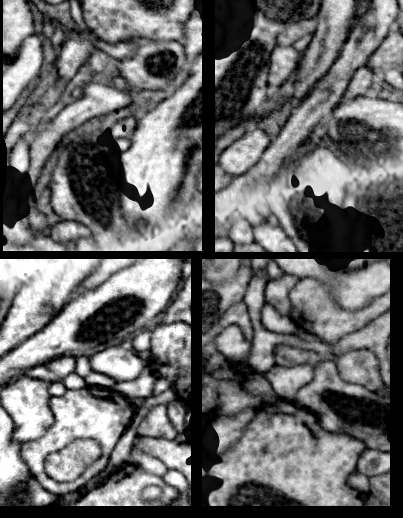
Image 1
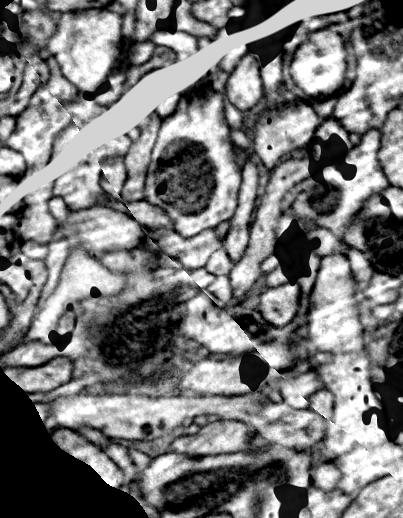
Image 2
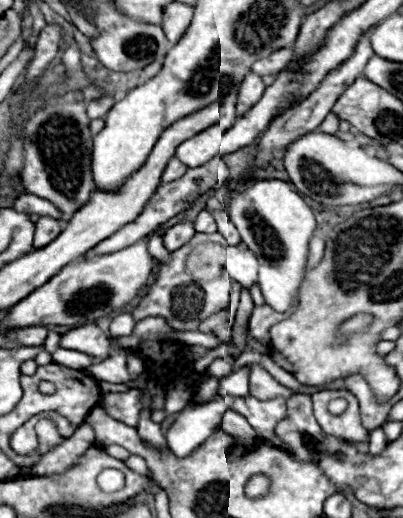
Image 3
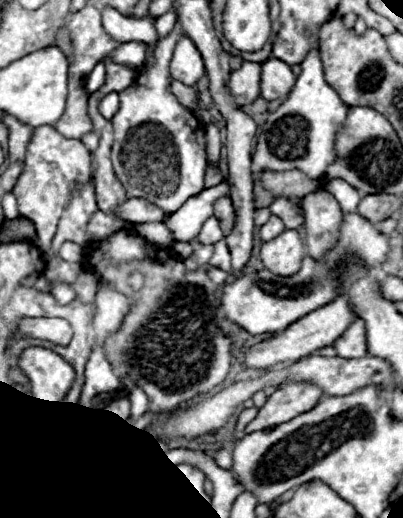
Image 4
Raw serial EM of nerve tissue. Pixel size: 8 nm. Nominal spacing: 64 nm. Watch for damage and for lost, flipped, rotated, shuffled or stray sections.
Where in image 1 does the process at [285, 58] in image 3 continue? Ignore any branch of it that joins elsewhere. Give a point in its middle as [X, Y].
[288, 36]

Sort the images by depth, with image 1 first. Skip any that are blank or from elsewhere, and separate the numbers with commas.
1, 3, 2, 4

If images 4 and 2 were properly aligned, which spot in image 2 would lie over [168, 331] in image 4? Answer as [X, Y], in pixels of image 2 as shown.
[131, 323]

